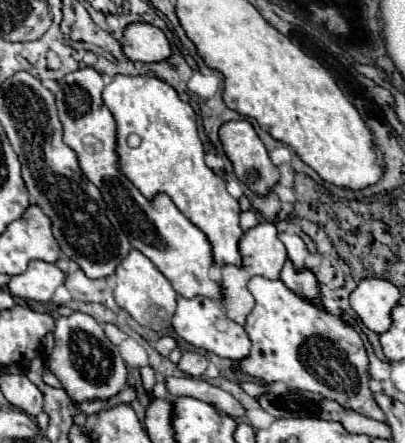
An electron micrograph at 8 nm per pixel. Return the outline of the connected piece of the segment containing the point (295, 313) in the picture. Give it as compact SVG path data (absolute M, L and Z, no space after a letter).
M252 277L250 279L250 293L256 299L256 305L252 313L248 315L248 321L244 325L246 335L252 341L250 355L244 357L234 365L234 371L242 371L254 379L274 383L282 381L288 385L288 389L304 389L312 393L320 393L324 399L332 399L340 403L346 409L352 409L356 413L362 413L370 419L384 421L382 409L378 409L378 403L372 397L372 391L368 387L370 383L370 361L364 349L364 343L358 335L358 331L348 325L342 317L328 313L324 307L314 305L312 301L306 301L306 297L298 297L294 291L286 289L286 285L280 279L260 279Z

